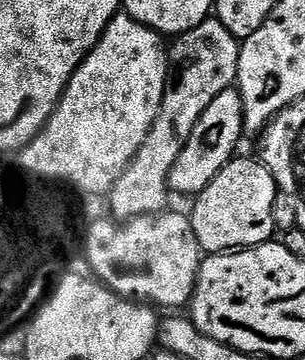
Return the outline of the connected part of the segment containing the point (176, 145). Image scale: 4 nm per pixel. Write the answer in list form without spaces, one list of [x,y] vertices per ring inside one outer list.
[[[209,17],[204,23],[189,29],[183,35],[174,36],[167,49],[167,80],[164,96],[161,97],[161,109],[153,121],[153,129],[149,129],[149,137],[145,137],[145,145],[141,145],[137,157],[133,157],[133,161],[125,169],[121,182],[118,183],[118,191],[115,191],[115,207],[120,220],[135,219],[138,215],[158,215],[168,206],[167,178],[173,165],[177,165],[177,157],[181,157],[181,149],[185,149],[185,141],[189,141],[197,121],[201,121],[201,113],[205,113],[205,109],[209,109],[209,105],[213,105],[213,101],[217,101],[221,93],[236,86],[239,77],[240,46],[240,40],[235,39],[233,33],[225,29],[225,25],[221,25],[218,17]]]

